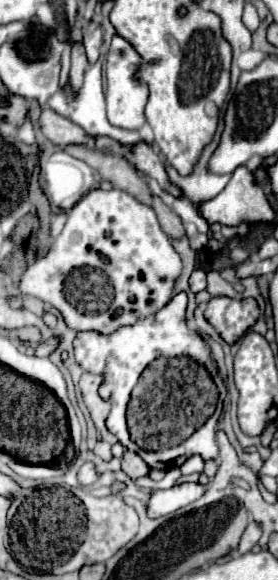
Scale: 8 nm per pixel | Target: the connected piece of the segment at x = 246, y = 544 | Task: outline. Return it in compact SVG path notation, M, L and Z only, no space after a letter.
M251 521L251 523L247 525L243 537L241 537L241 543L239 543L237 551L239 551L239 553L247 553L247 551L251 551L253 545L259 541L259 537L261 537L261 529L259 529L259 525L257 525L255 521Z

